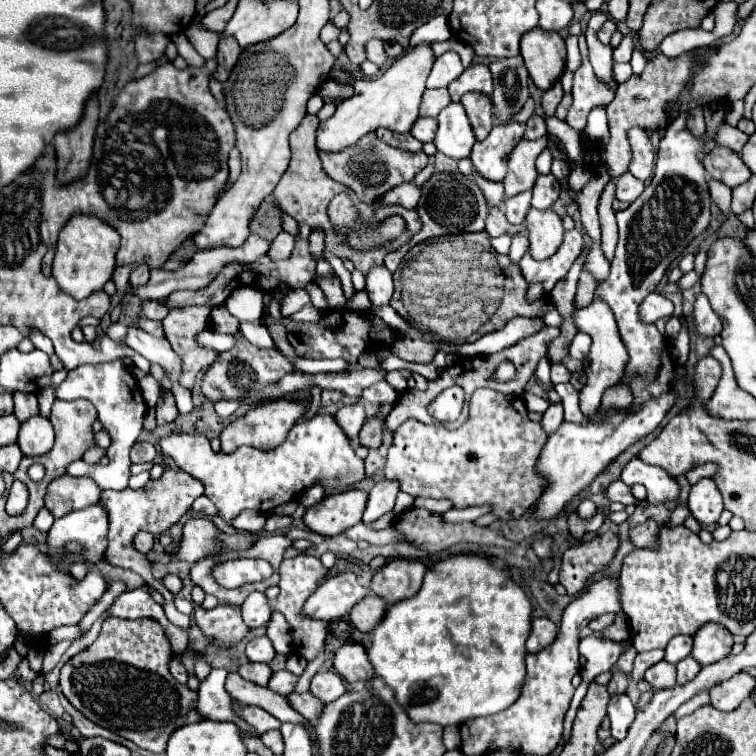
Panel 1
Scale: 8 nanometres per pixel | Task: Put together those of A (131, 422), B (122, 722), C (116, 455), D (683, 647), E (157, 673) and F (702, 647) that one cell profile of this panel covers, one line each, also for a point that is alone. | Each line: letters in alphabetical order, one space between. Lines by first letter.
A C
B E
D
F

